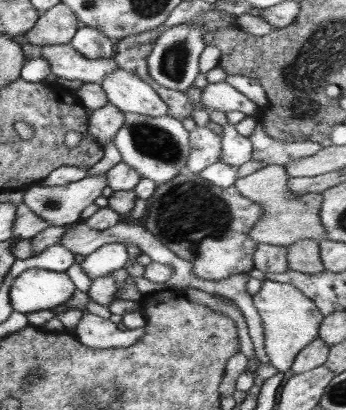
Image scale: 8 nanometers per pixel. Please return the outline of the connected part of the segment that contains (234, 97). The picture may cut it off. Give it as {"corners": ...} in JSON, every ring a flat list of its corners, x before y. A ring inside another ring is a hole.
{"corners":[[227,82,207,84,201,101,203,101,201,105,204,106,207,113,211,113,211,110,221,110,223,113,233,110,253,116,255,110,259,110,257,105]]}

